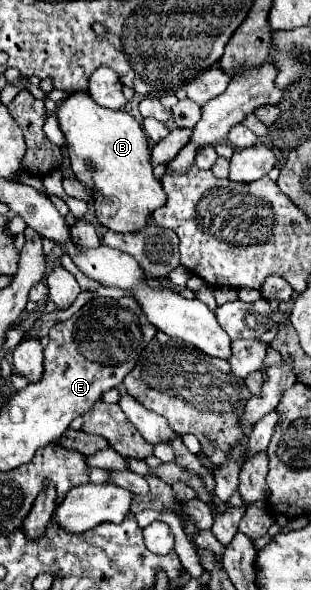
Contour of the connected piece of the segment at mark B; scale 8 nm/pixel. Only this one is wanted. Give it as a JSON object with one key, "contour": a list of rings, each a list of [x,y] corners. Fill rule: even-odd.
{"contour":[[[75,91],[71,93],[63,103],[57,105],[55,111],[57,119],[59,119],[59,129],[63,131],[65,139],[67,139],[67,151],[69,151],[69,159],[71,159],[71,169],[75,173],[75,177],[91,187],[91,191],[95,193],[95,215],[99,219],[101,225],[105,225],[111,231],[119,231],[119,233],[129,233],[129,231],[137,231],[141,227],[147,225],[147,217],[165,203],[165,193],[161,187],[161,181],[155,179],[153,175],[153,167],[149,163],[149,143],[147,137],[139,125],[139,121],[135,117],[131,117],[125,111],[111,111],[105,109],[101,105],[97,105],[85,91]]]}

